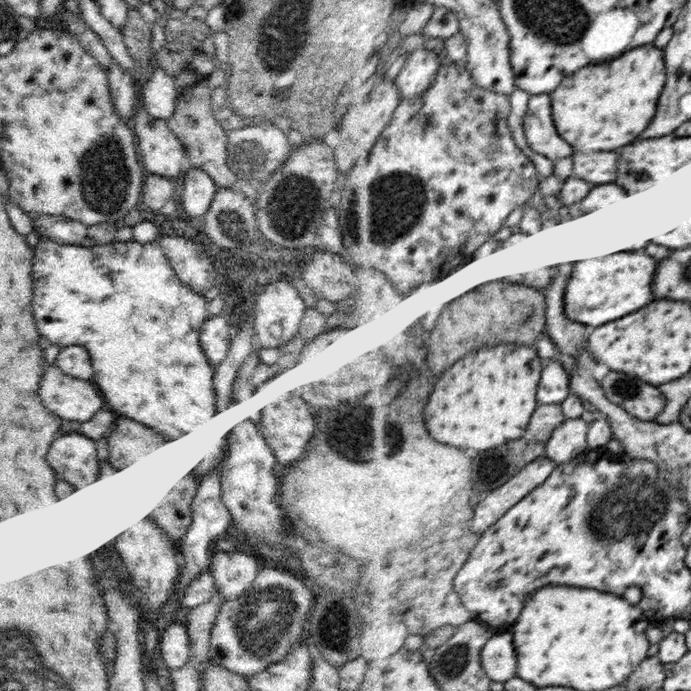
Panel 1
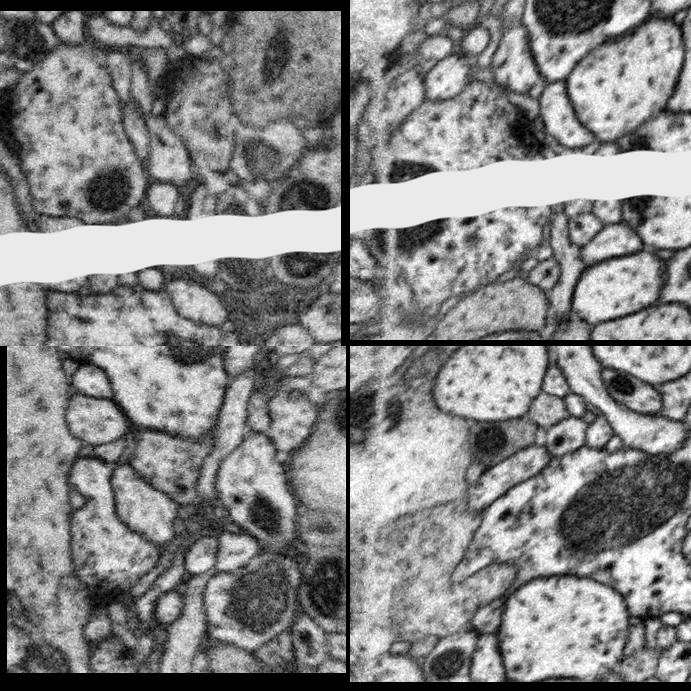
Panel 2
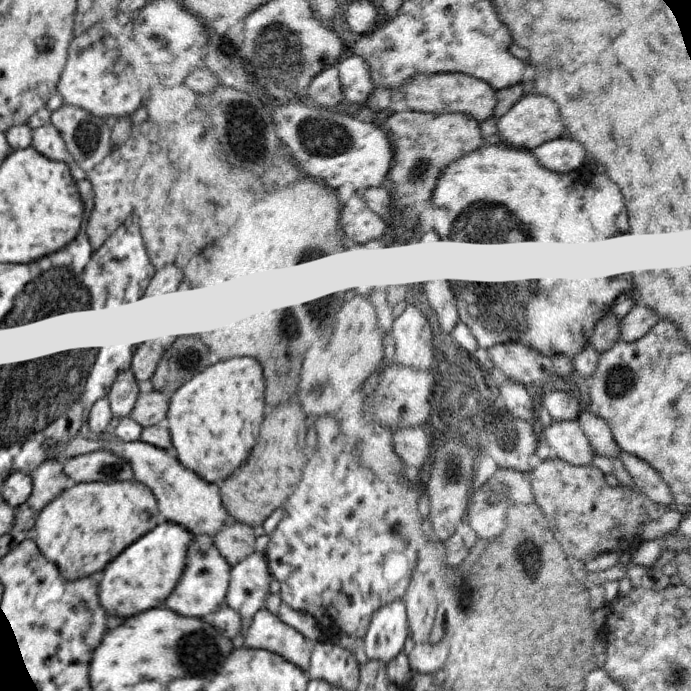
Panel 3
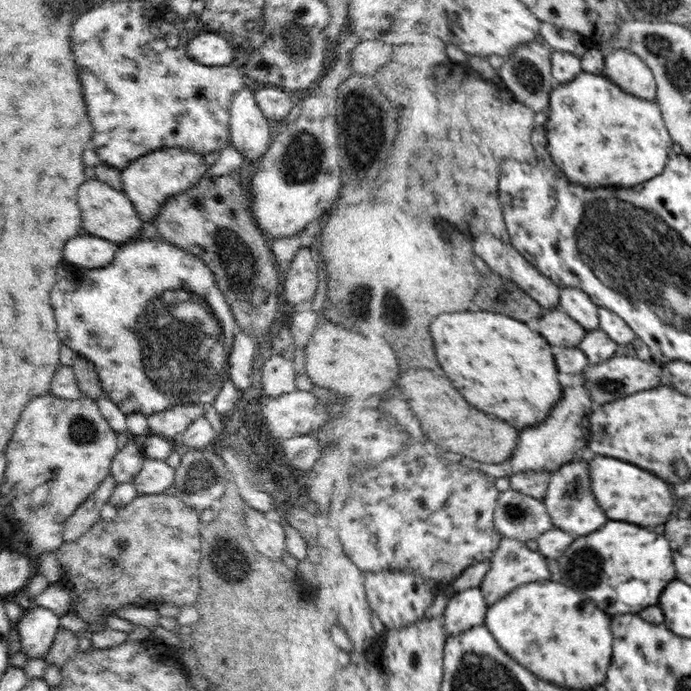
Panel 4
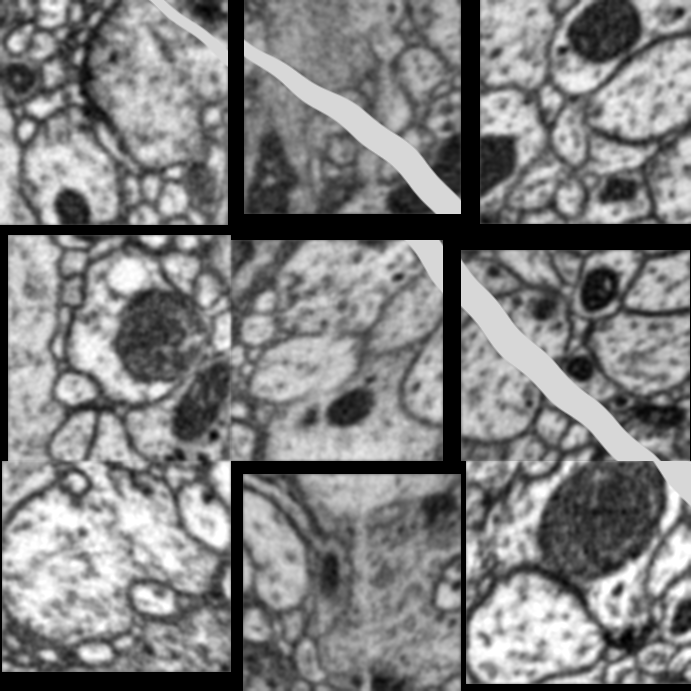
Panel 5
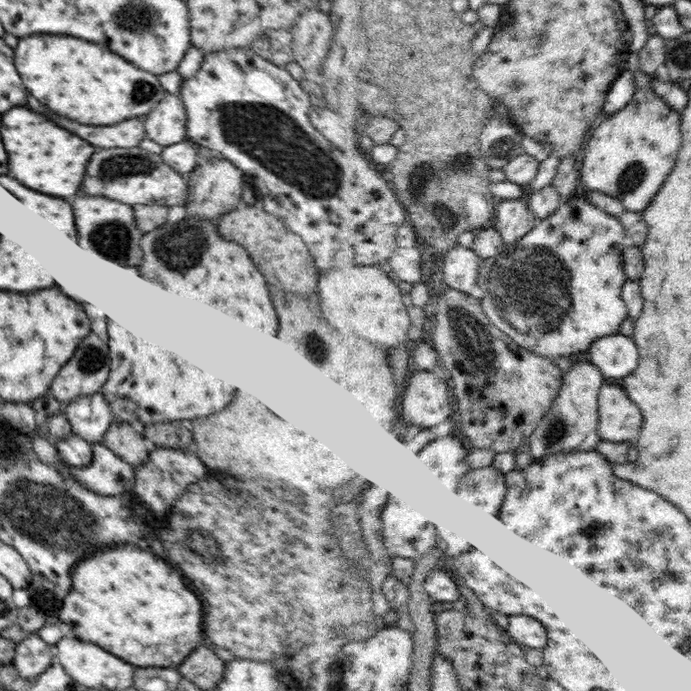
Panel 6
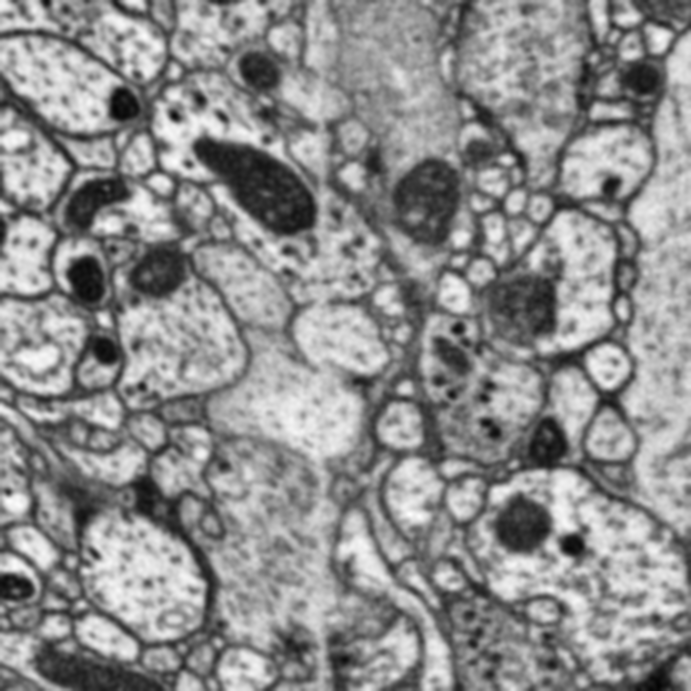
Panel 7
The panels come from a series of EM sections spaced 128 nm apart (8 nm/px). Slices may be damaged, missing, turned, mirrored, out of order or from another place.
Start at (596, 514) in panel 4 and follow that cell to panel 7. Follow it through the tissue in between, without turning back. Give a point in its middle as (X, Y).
(81, 271)

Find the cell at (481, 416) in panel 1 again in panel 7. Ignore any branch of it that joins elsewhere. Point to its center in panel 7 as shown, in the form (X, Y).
(178, 341)

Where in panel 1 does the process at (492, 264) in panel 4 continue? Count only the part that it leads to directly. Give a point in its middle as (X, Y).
(496, 504)

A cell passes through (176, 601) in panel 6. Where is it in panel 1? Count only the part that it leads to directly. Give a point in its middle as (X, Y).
(581, 641)

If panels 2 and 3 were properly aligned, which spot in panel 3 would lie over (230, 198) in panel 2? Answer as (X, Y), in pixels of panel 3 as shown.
(512, 440)

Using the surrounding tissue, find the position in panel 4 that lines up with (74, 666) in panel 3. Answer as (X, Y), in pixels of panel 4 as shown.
(690, 555)

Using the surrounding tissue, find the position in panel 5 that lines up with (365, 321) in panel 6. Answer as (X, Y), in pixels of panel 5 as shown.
(298, 380)

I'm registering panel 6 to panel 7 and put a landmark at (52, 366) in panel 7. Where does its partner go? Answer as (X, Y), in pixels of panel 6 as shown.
(37, 369)

